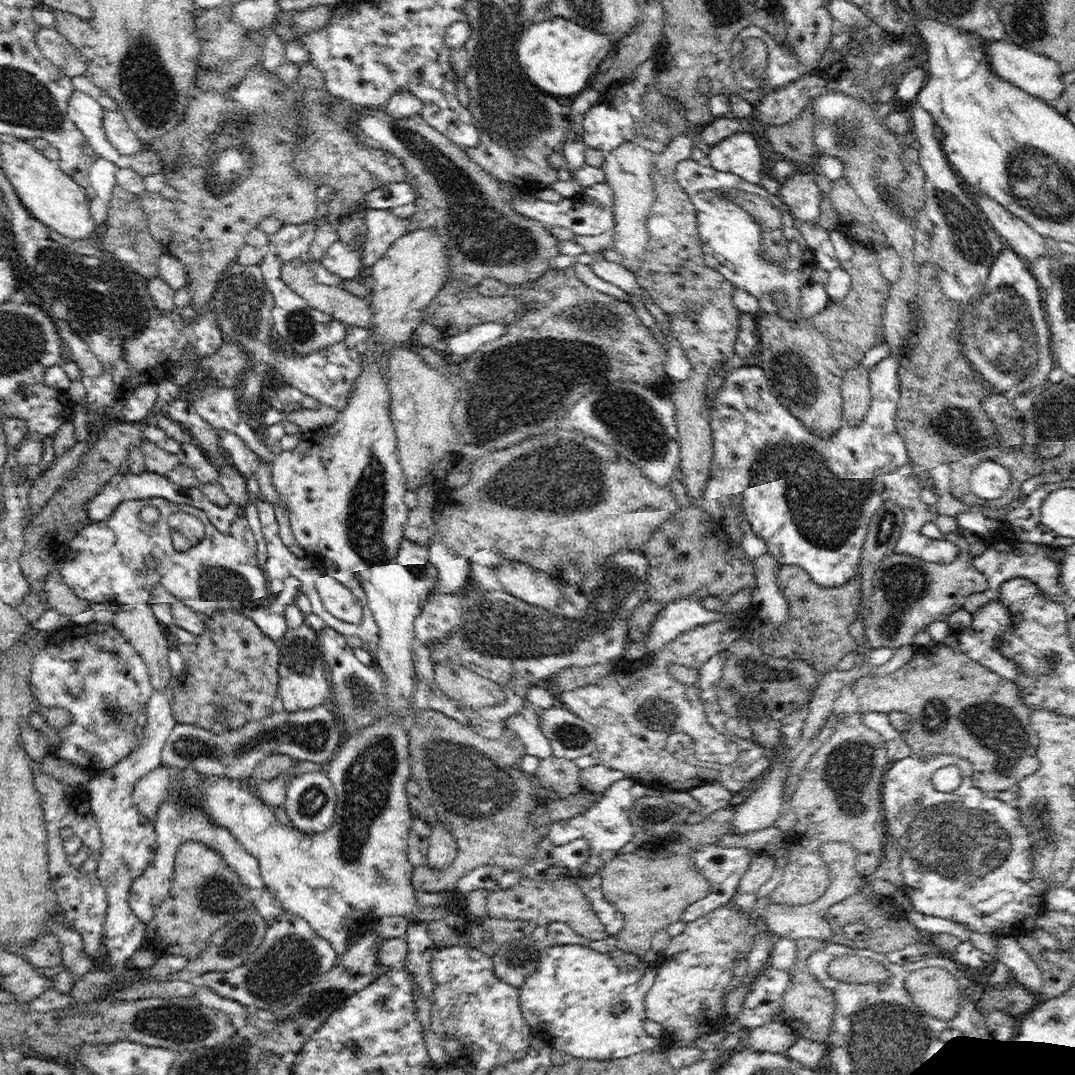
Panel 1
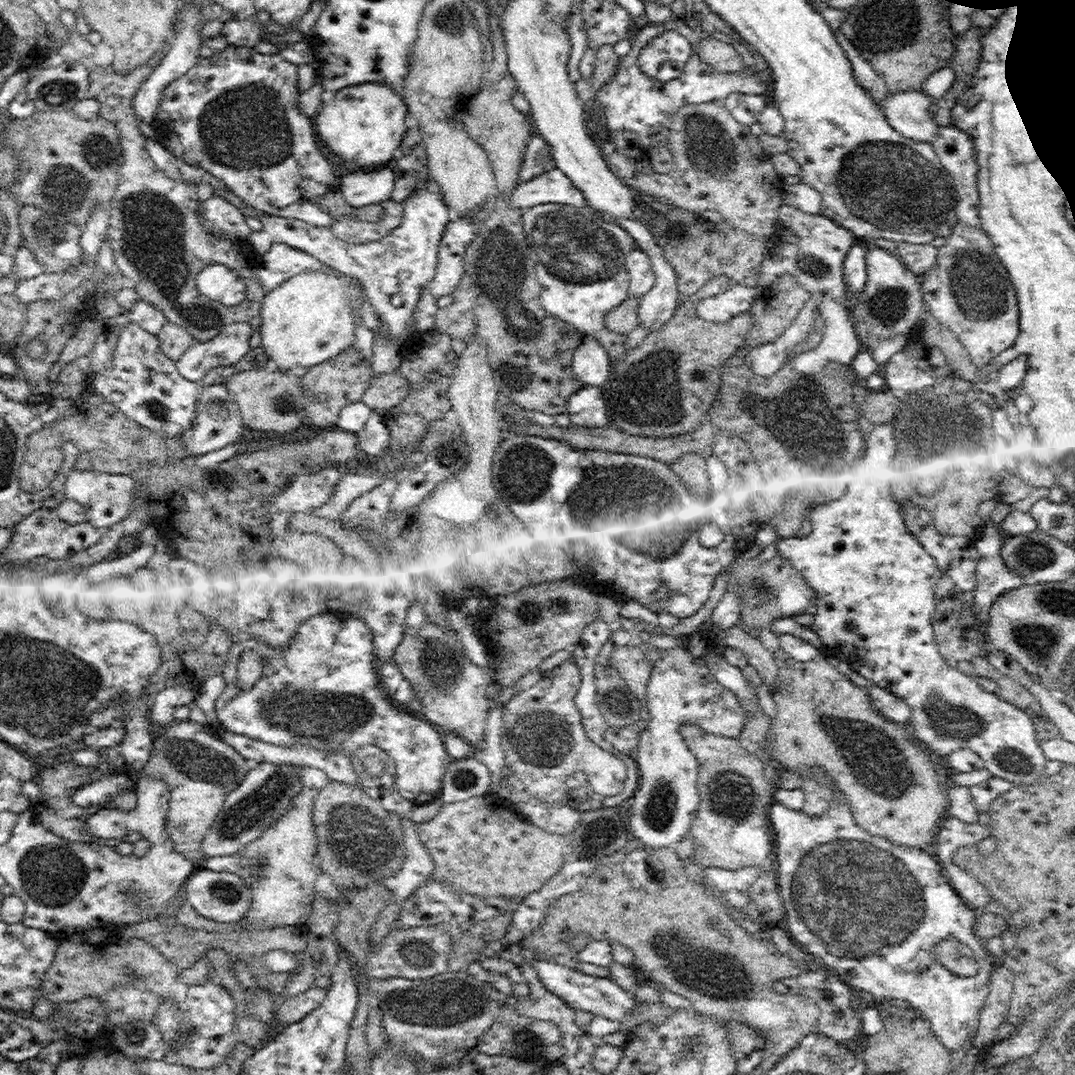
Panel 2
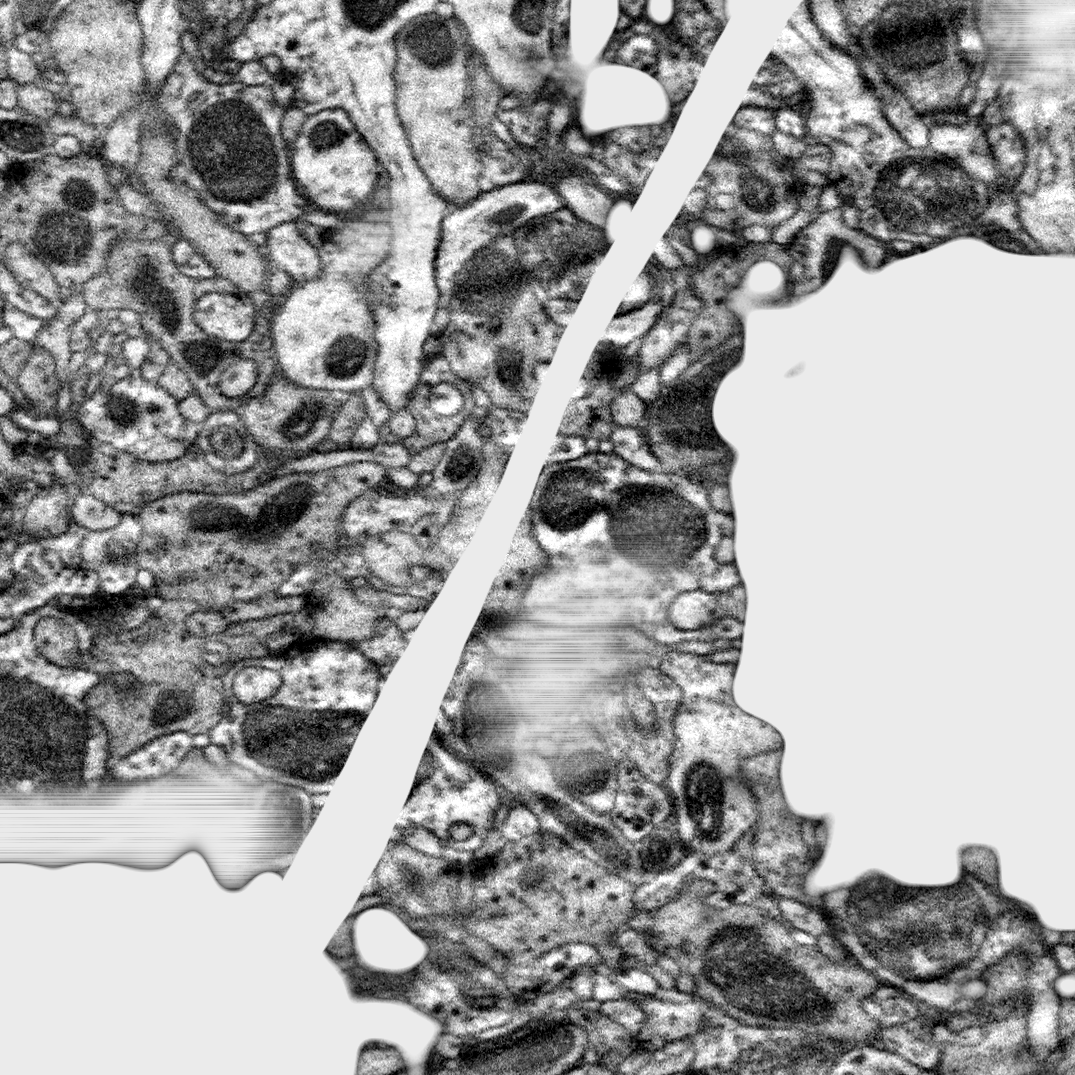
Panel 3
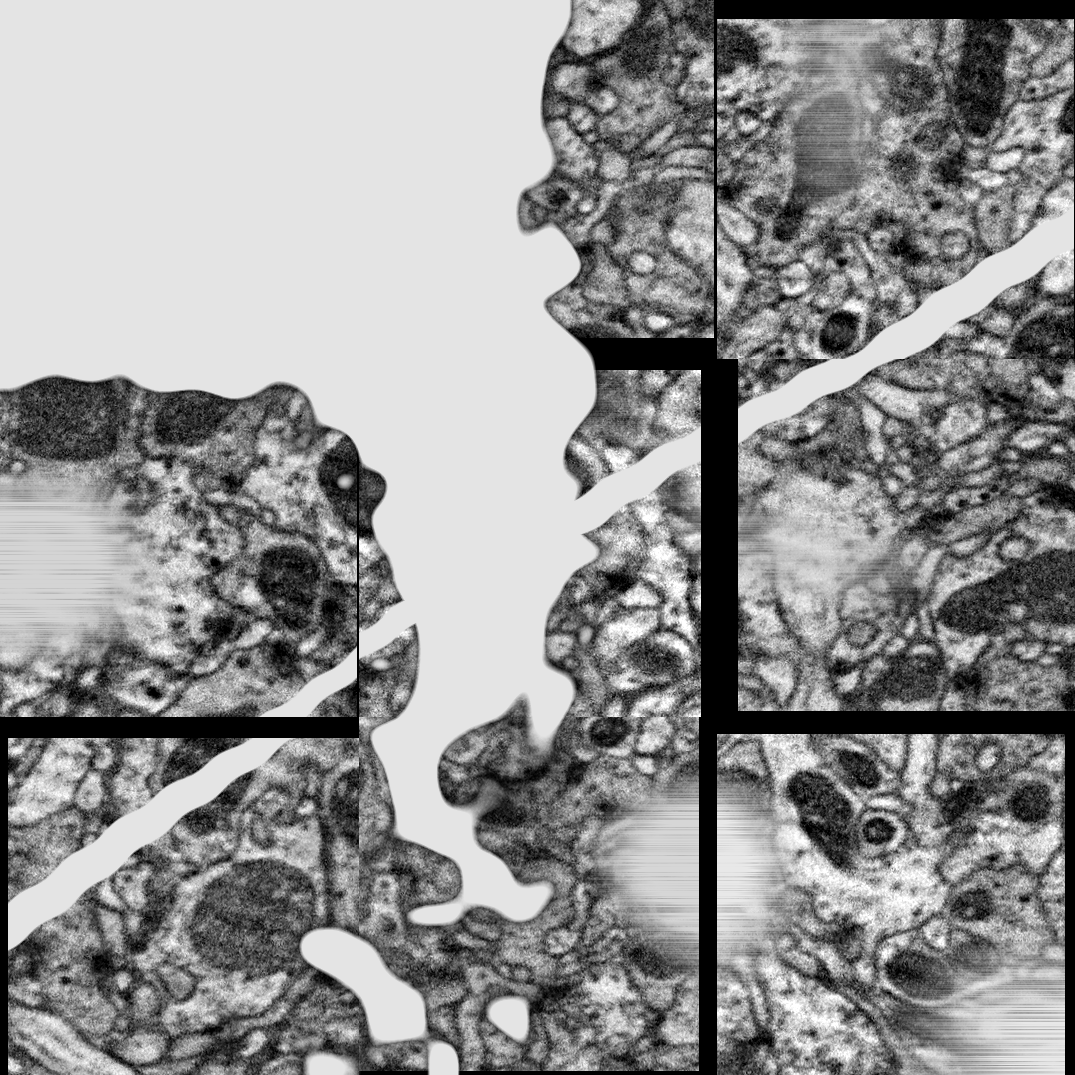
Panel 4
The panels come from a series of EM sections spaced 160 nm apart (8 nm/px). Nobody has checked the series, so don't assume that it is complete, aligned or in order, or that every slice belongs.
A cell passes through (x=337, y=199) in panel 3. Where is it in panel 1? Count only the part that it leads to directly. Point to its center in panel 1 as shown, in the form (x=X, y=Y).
(x=560, y=56)

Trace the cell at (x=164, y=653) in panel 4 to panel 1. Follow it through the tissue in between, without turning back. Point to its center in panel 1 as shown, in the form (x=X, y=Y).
(x=1008, y=558)

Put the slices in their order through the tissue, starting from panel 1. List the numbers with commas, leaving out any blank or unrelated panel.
1, 4, 2, 3

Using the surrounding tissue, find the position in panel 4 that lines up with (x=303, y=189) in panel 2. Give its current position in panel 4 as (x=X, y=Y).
(x=671, y=79)

